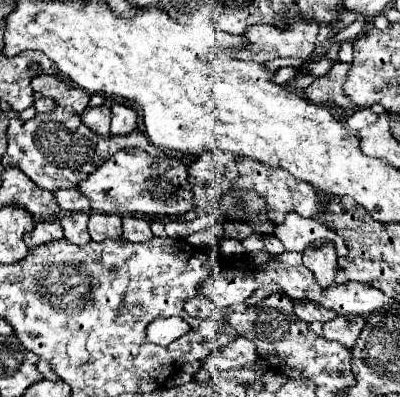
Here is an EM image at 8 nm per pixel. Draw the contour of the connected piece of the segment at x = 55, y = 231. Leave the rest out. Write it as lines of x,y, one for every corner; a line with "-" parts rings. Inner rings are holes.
52,219
52,221
38,221
34,225
34,231
26,233
24,243
32,249
32,247
40,247
40,245
60,241
60,239
64,239
62,225
60,225
58,219

